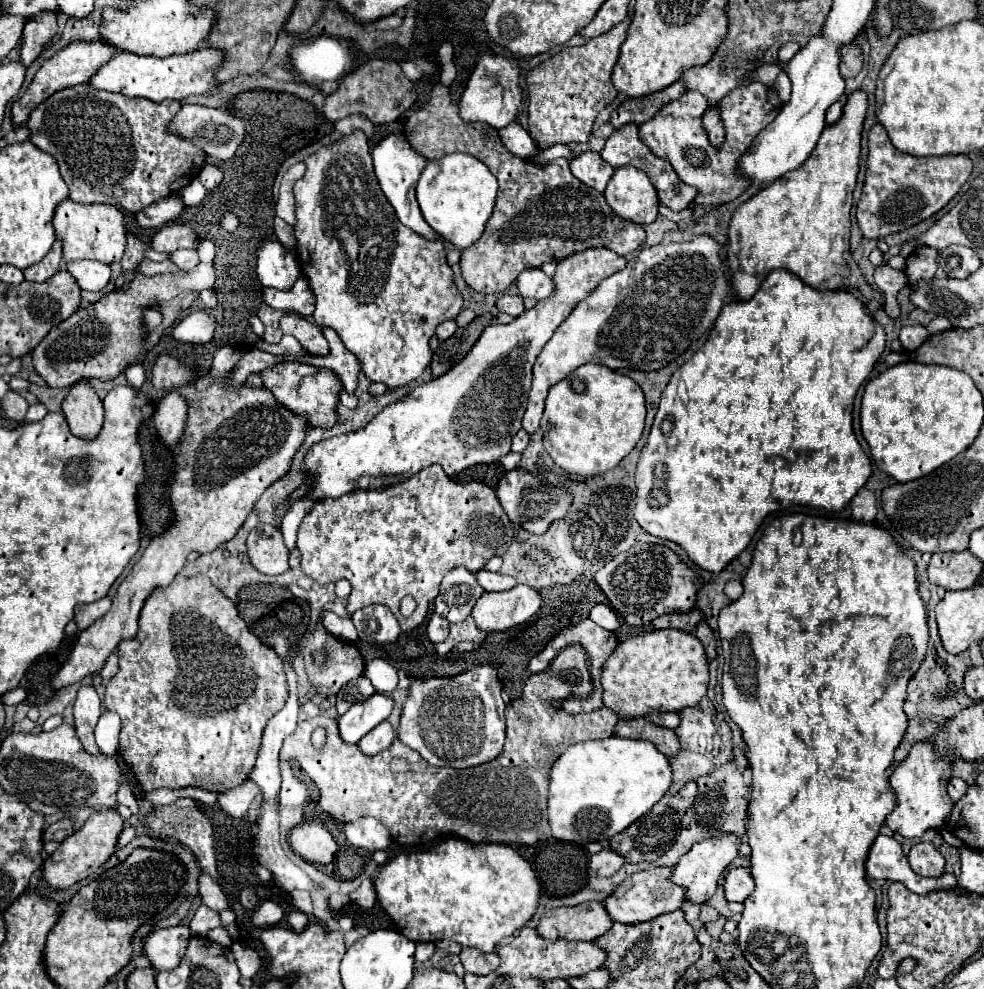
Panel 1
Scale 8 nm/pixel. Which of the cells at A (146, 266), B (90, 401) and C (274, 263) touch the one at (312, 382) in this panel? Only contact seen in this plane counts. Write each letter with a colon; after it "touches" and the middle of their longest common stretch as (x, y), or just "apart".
A: apart
B: apart
C: apart

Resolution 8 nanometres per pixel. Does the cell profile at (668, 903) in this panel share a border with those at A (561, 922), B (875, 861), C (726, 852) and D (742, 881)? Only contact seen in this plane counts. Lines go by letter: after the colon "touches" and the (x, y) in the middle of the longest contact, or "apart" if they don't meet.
A: touches (607, 912)
B: apart
C: touches (676, 885)
D: apart

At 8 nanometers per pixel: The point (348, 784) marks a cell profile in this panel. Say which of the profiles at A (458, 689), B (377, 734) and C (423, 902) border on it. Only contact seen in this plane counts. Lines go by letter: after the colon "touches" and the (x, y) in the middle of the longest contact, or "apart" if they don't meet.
A: touches (454, 767)
B: touches (376, 753)
C: touches (473, 841)

